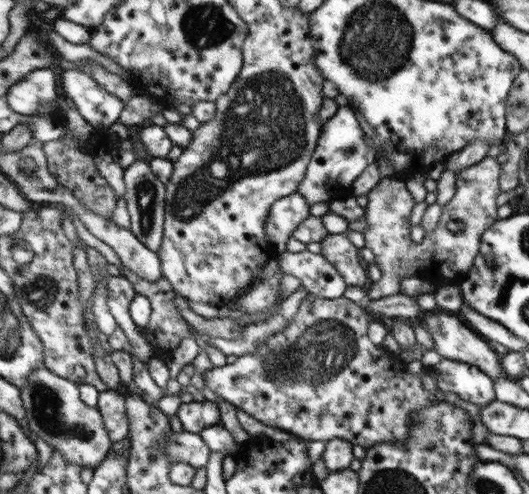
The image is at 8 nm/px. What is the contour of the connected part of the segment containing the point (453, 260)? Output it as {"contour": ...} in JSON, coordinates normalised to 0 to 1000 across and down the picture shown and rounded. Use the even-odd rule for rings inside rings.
{"contour":[[[917,316],[905,330],[871,344],[862,354],[862,389],[845,413],[837,417],[837,427],[826,460],[819,468],[807,470],[796,490],[777,488],[773,480],[773,435],[784,415],[784,405],[773,395],[767,368],[745,358],[728,358],[694,393],[696,413],[690,427],[690,445],[694,445],[694,468],[686,472],[690,482],[690,500],[696,500],[709,518],[709,530],[720,547],[722,559],[713,573],[703,579],[694,603],[711,605],[733,597],[747,597],[758,591],[758,569],[773,561],[788,561],[800,569],[815,569],[828,587],[837,577],[868,575],[883,557],[887,545],[896,534],[898,520],[905,514],[909,478],[915,466],[924,464],[940,439],[940,397],[947,391],[945,356],[951,334],[940,328],[932,316]],[[849,447],[871,447],[875,462],[868,470],[853,470],[845,451]]]}

